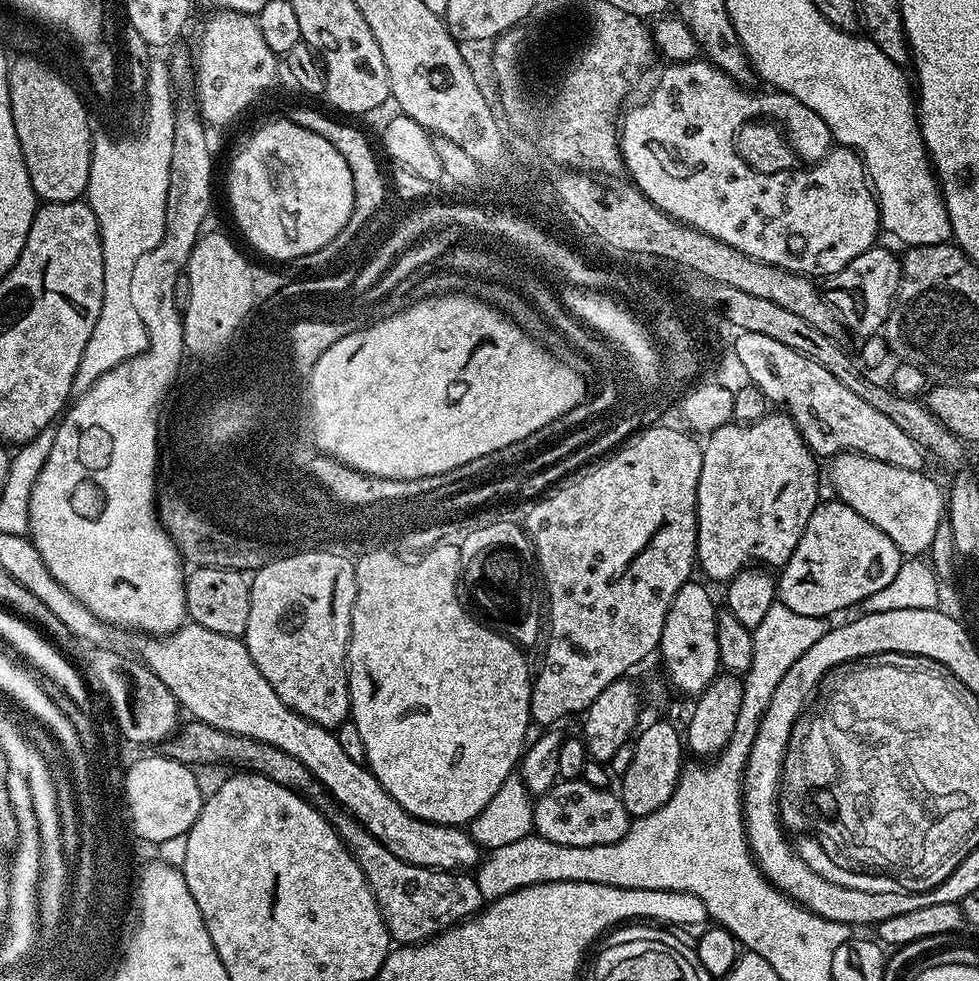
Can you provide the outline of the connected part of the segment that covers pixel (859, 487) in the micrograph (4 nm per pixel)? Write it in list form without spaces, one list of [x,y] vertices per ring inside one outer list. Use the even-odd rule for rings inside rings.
[[[842,452],[831,464],[832,484],[839,499],[886,533],[905,557],[916,558],[929,551],[938,524],[946,516],[946,496],[928,474],[902,470],[861,452]]]

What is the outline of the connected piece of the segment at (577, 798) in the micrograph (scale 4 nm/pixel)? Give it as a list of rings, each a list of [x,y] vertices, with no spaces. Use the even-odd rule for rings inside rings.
[[[583,778],[579,780],[560,780],[548,792],[535,797],[533,803],[533,829],[535,835],[546,838],[550,842],[558,842],[558,846],[602,846],[618,842],[627,832],[630,817],[626,806],[619,795],[608,788],[596,789],[588,785]]]

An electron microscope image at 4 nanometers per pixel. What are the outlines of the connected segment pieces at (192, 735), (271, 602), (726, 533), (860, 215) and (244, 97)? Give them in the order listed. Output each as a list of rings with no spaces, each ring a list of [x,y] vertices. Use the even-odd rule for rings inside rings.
[[[199,722],[186,724],[175,735],[164,741],[163,755],[189,766],[222,762],[240,764],[236,766],[259,772],[260,775],[269,776],[274,782],[291,788],[304,797],[312,807],[323,812],[324,817],[332,824],[332,829],[340,835],[340,840],[347,846],[350,855],[358,862],[378,902],[389,937],[397,945],[423,944],[425,940],[431,940],[433,936],[447,932],[455,924],[477,915],[485,907],[486,901],[482,890],[478,890],[471,875],[443,872],[437,868],[423,868],[402,862],[402,858],[394,858],[394,854],[390,854],[390,850],[386,850],[386,846],[382,846],[378,838],[370,835],[349,812],[337,805],[328,795],[328,791],[316,781],[314,774],[310,774],[310,770],[306,770],[306,766],[298,762],[298,758],[290,758],[290,754],[266,742],[223,732],[209,724]]]
[[[323,554],[300,556],[293,560],[281,560],[270,562],[266,566],[256,569],[250,580],[251,588],[249,590],[250,612],[249,621],[246,622],[246,628],[242,635],[244,645],[250,650],[250,658],[258,670],[262,670],[262,678],[274,686],[274,694],[286,702],[302,718],[314,722],[323,728],[333,730],[345,723],[350,716],[350,705],[348,702],[348,643],[352,633],[352,611],[354,610],[354,598],[356,597],[356,565],[349,557],[338,558],[337,555]]]
[[[767,414],[752,423],[729,422],[718,426],[718,430],[707,433],[702,444],[702,474],[698,474],[698,494],[696,495],[696,559],[698,568],[709,576],[707,579],[727,582],[736,577],[739,572],[753,566],[767,566],[772,570],[783,568],[784,563],[794,554],[794,546],[798,546],[798,538],[802,538],[802,530],[806,530],[806,522],[810,522],[810,514],[814,514],[817,504],[821,503],[820,468],[815,452],[808,449],[808,443],[802,438],[798,426],[787,414]]]
[[[707,58],[672,62],[666,67],[669,68],[661,70],[660,81],[649,94],[648,101],[637,108],[629,107],[618,124],[623,171],[632,175],[629,176],[631,183],[650,203],[681,224],[696,228],[702,234],[710,234],[710,238],[718,238],[726,242],[726,246],[734,246],[734,250],[742,250],[742,254],[758,262],[809,278],[833,276],[854,262],[858,254],[877,243],[876,235],[882,232],[880,207],[864,163],[855,152],[836,146],[828,149],[820,144],[816,148],[816,164],[809,168],[804,168],[805,161],[797,155],[788,168],[766,172],[744,164],[738,148],[734,148],[734,130],[738,136],[738,126],[742,120],[748,120],[748,116],[752,118],[754,114],[764,112],[779,116],[782,126],[819,125],[818,114],[814,114],[810,106],[802,106],[798,98],[775,90],[767,90],[761,96],[748,92],[752,90],[731,80]]]
[[[216,10],[200,28],[200,37],[196,40],[196,97],[194,103],[205,125],[224,128],[232,124],[263,92],[268,92],[276,84],[277,53],[266,46],[262,30],[256,16],[247,12],[226,12]]]

